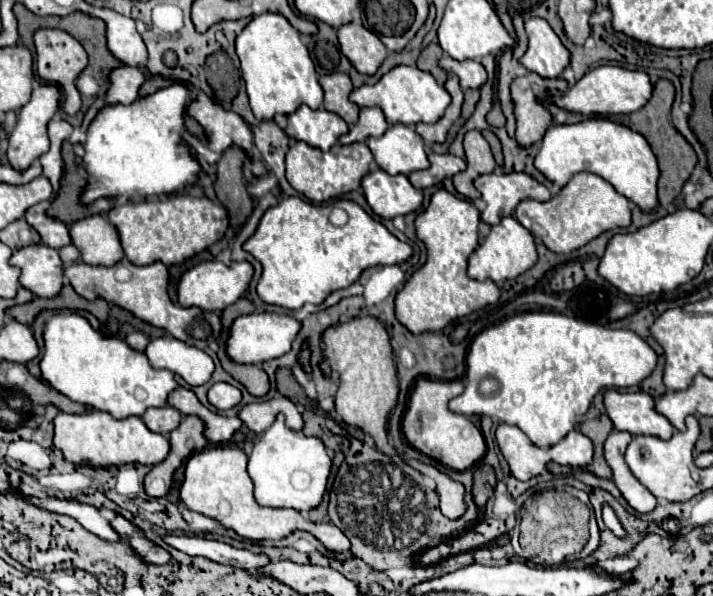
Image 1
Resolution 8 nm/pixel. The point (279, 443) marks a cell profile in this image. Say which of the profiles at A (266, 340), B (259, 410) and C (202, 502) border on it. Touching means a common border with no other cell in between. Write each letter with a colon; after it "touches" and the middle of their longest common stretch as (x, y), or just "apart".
A: apart
B: touches (284, 423)
C: touches (266, 506)

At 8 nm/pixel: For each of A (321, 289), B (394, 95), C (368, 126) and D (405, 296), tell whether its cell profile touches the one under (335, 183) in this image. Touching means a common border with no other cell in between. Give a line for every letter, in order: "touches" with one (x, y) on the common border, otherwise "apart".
A: touches (316, 202)
B: apart
C: touches (351, 143)
D: apart

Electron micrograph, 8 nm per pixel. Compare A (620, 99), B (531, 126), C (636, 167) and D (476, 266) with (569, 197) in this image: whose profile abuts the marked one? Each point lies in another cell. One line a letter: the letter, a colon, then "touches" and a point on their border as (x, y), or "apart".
A: apart
B: apart
C: touches (601, 178)
D: touches (524, 226)

